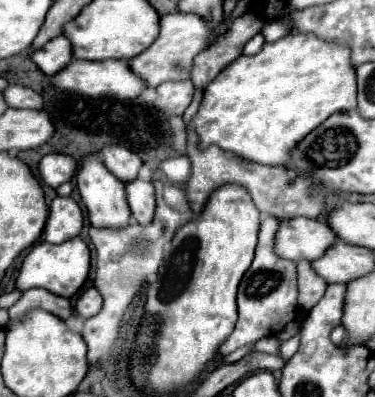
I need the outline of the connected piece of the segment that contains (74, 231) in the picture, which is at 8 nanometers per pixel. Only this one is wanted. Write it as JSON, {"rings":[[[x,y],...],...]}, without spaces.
{"rings":[[[56,196],[50,204],[50,216],[44,228],[44,240],[50,244],[62,244],[76,238],[82,230],[82,210],[72,198]]]}

